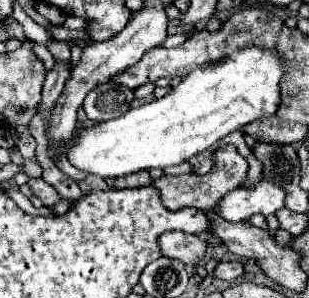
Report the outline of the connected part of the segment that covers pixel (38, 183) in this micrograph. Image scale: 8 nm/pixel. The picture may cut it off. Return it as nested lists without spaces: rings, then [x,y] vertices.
[[[29,180],[27,184],[29,184],[29,188],[33,190],[33,194],[35,194],[45,206],[53,206],[55,202],[59,202],[57,190],[55,190],[51,184],[47,184],[45,180]]]

